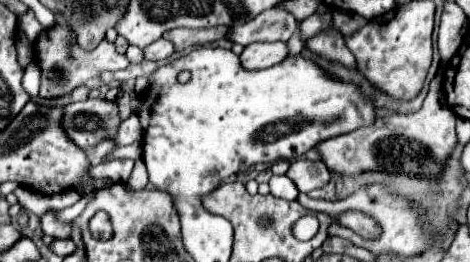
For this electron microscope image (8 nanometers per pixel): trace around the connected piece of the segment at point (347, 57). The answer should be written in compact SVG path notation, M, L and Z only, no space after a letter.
M335 27L325 29L325 33L317 33L315 37L311 37L311 43L307 43L307 45L313 53L319 53L325 59L341 61L347 67L355 67L355 57L353 57L353 53L349 53L341 31Z

